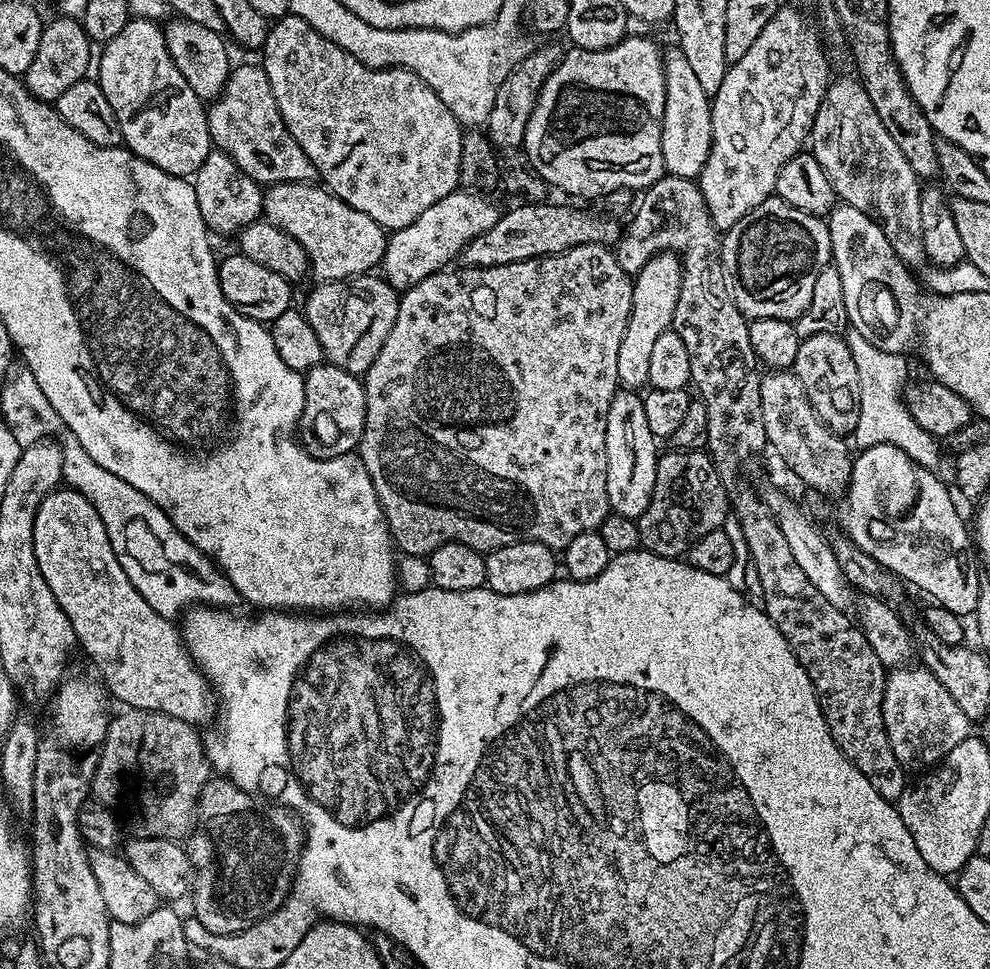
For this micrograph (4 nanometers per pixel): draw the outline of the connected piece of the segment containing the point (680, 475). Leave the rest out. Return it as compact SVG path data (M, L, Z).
M668 450L656 461L654 494L650 506L646 506L638 521L640 543L659 556L680 558L691 548L693 540L702 534L710 534L710 530L724 528L724 519L729 516L728 492L707 451Z

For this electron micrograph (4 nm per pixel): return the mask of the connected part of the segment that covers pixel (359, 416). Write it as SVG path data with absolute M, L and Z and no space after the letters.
M327 362L314 366L304 376L304 411L310 417L321 416L328 420L332 432L320 436L321 457L346 456L359 445L366 418L364 385L346 370Z

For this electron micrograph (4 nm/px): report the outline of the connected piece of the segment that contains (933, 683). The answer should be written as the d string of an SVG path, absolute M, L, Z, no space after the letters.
M901 666L887 673L884 681L882 714L894 758L898 758L901 768L928 770L940 763L945 756L970 735L970 722L966 714L950 698L950 690L934 678L931 670L923 666Z

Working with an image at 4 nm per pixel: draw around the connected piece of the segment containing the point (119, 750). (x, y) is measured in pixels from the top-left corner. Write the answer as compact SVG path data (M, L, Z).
M137 708L131 710L121 711L121 716L113 715L108 721L108 733L103 740L103 746L100 747L100 756L96 773L92 779L91 795L102 801L113 812L119 814L125 827L131 829L130 832L135 836L140 837L156 837L163 840L180 840L187 837L191 832L192 826L195 823L196 800L200 797L202 786L212 776L212 767L208 763L208 758L204 752L203 739L199 732L193 725L188 724L184 720L179 720L173 716L167 716L161 712L147 712L146 710L138 710Z

